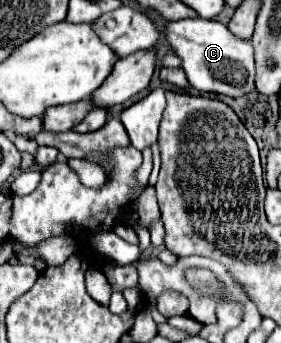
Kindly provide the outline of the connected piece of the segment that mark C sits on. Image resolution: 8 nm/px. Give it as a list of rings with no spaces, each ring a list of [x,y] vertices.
[[[191,18],[169,22],[167,40],[175,54],[183,60],[183,70],[189,84],[201,94],[223,94],[241,98],[255,92],[255,48],[251,40],[233,36],[233,32],[219,20]]]

